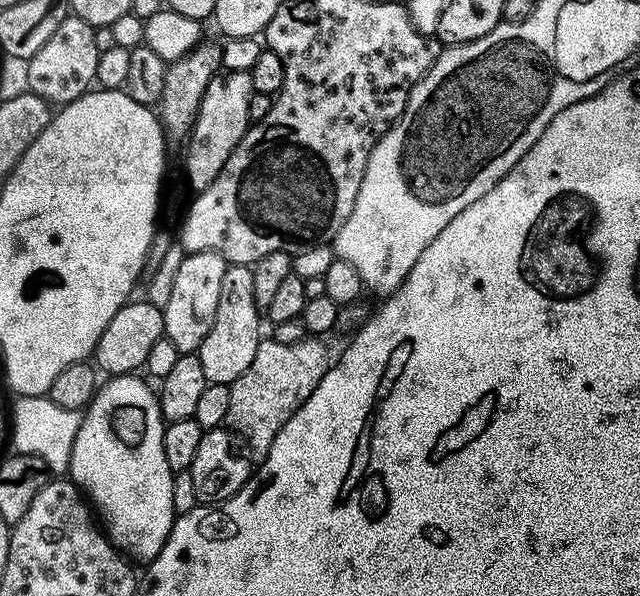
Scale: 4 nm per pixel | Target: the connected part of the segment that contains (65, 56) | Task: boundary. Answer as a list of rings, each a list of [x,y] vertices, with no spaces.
[[[70,16],[58,24],[58,32],[42,44],[34,57],[27,59],[28,86],[33,94],[42,96],[50,104],[57,107],[65,106],[68,102],[78,100],[87,94],[93,83],[96,82],[100,49],[96,43],[96,27],[86,24],[86,20]]]

